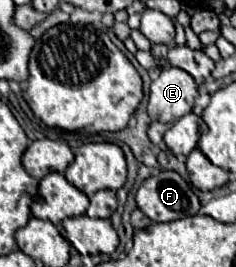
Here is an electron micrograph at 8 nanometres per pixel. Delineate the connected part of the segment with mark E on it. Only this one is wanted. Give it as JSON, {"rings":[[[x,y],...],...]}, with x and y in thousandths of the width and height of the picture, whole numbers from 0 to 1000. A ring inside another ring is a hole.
{"rings":[[[708,251],[640,311],[623,423],[640,453],[742,461],[818,408],[826,363],[835,318],[809,296],[809,281],[792,281],[792,266],[775,258]]]}

